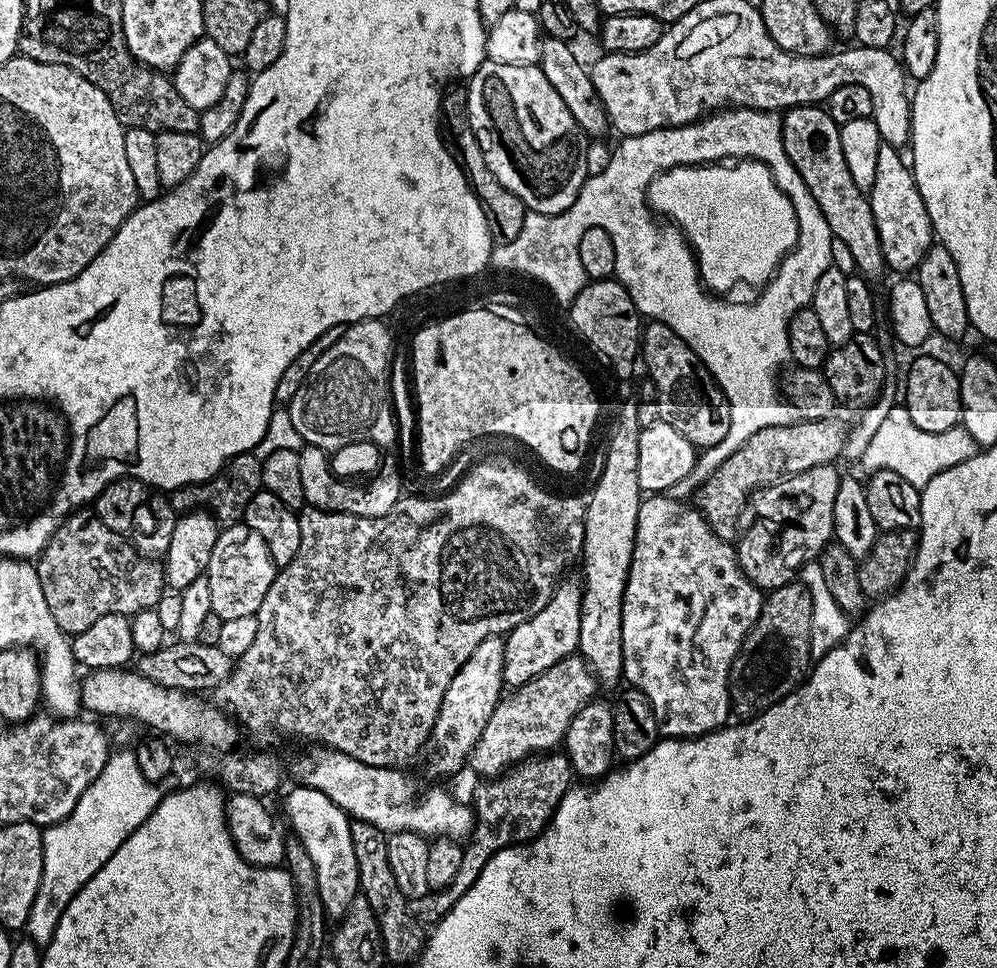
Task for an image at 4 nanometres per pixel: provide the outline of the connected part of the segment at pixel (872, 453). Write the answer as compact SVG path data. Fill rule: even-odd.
M894 404L886 414L886 419L878 426L877 433L870 438L870 443L860 459L860 466L871 474L879 469L890 469L915 488L923 489L934 474L956 466L960 462L976 456L978 445L970 438L969 432L963 425L951 427L950 430L930 434L919 430L910 419L909 411L902 404Z

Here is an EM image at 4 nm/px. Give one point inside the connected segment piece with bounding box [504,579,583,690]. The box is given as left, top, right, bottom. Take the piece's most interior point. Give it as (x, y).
(530, 649)

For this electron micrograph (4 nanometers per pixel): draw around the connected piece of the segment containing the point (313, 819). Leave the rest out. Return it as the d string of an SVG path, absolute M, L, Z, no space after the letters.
M303 786L294 788L284 800L288 824L302 846L306 846L306 854L310 854L314 870L318 870L318 890L322 894L325 915L328 918L339 918L346 914L350 902L360 891L358 858L354 858L354 842L350 842L352 820L321 790Z

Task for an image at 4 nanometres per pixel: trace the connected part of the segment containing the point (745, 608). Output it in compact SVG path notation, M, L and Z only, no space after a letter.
M648 494L641 499L636 526L634 554L628 571L628 581L624 591L622 642L624 643L624 674L623 679L642 694L650 702L654 710L654 718L660 727L659 735L673 740L683 740L694 736L704 736L707 732L715 732L729 723L730 701L728 698L728 671L746 638L746 634L758 622L758 614L764 605L765 593L756 587L750 578L740 569L736 560L736 549L729 541L718 538L714 530L705 522L703 514L695 507L690 508L680 500L671 500L668 494Z

